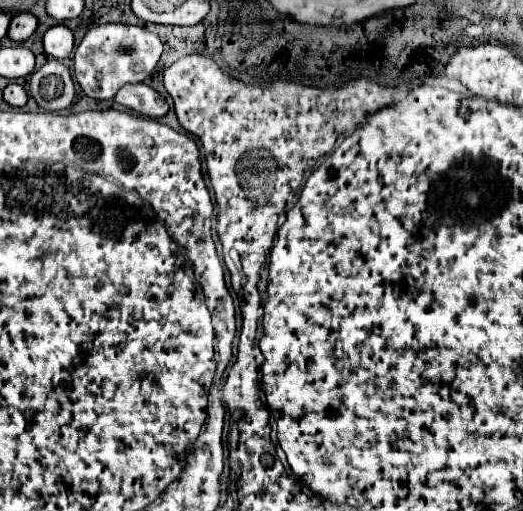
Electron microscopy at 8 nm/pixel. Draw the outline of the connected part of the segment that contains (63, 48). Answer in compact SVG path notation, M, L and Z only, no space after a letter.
M58 24L44 34L44 52L48 56L68 58L72 50L74 50L74 32L68 26Z

